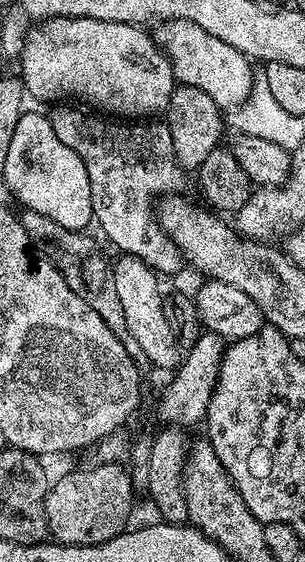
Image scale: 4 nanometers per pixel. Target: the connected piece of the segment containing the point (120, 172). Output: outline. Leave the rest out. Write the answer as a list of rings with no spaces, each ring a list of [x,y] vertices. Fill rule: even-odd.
[[[60,104],[55,107],[56,111],[51,111],[50,117],[52,120],[52,127],[58,136],[58,140],[62,140],[62,144],[66,144],[66,148],[70,148],[70,152],[74,152],[82,160],[82,164],[86,164],[86,176],[90,176],[90,200],[92,201],[92,216],[95,225],[100,225],[100,230],[113,242],[114,245],[120,249],[121,255],[132,254],[136,258],[140,258],[149,266],[150,269],[156,271],[157,275],[165,276],[164,274],[176,274],[180,270],[180,266],[185,265],[184,256],[180,249],[174,244],[174,240],[170,240],[170,236],[160,226],[160,219],[154,207],[157,205],[159,199],[165,196],[175,195],[184,186],[184,177],[186,171],[180,165],[178,156],[174,156],[174,140],[170,136],[170,128],[167,121],[164,120],[113,120],[108,116],[101,116],[96,112],[89,112],[87,109],[81,108],[76,104]]]

